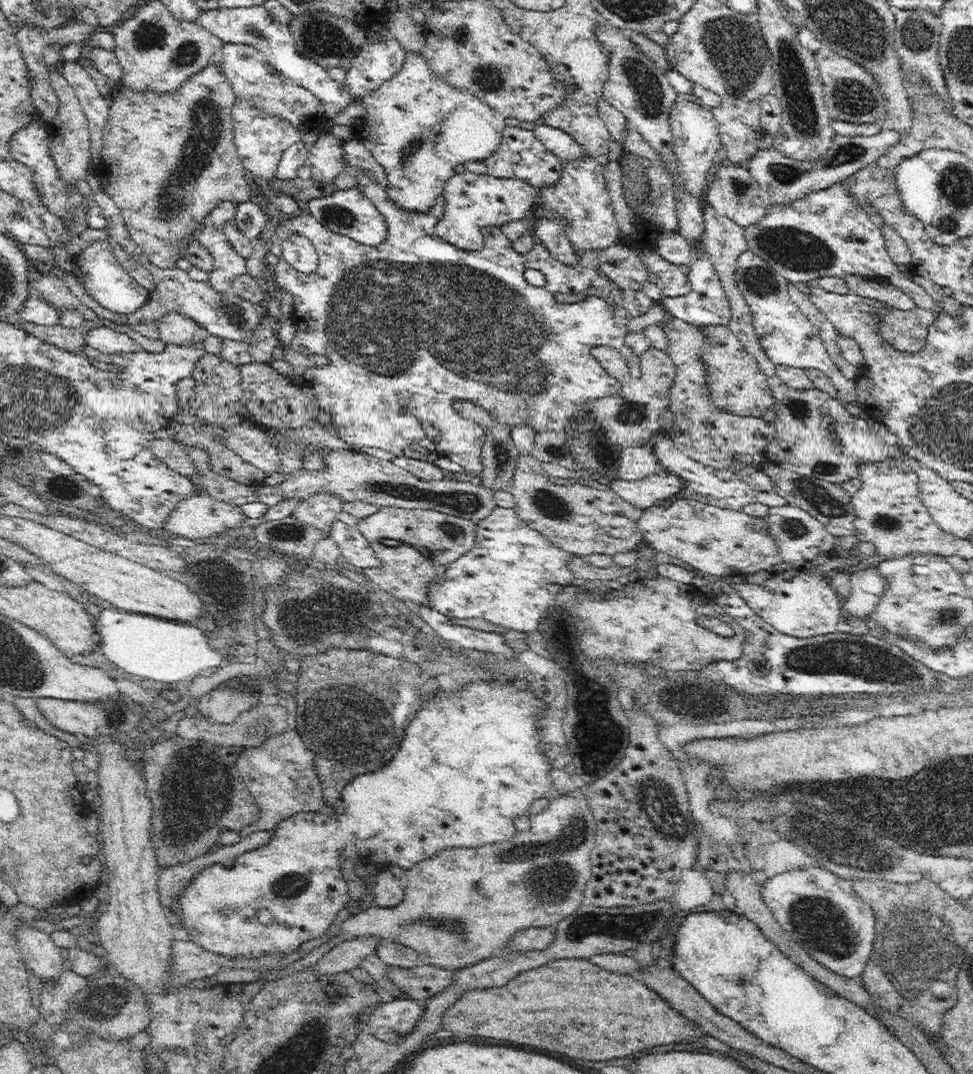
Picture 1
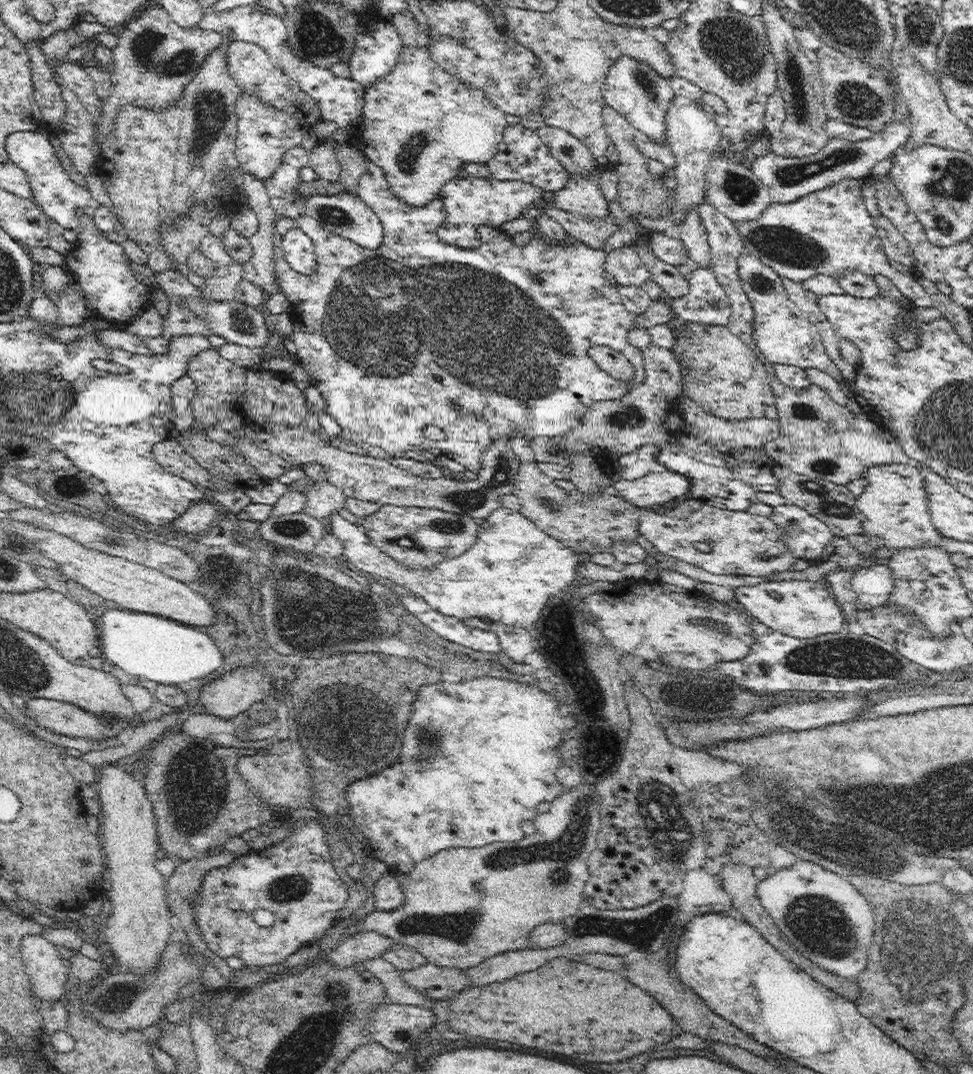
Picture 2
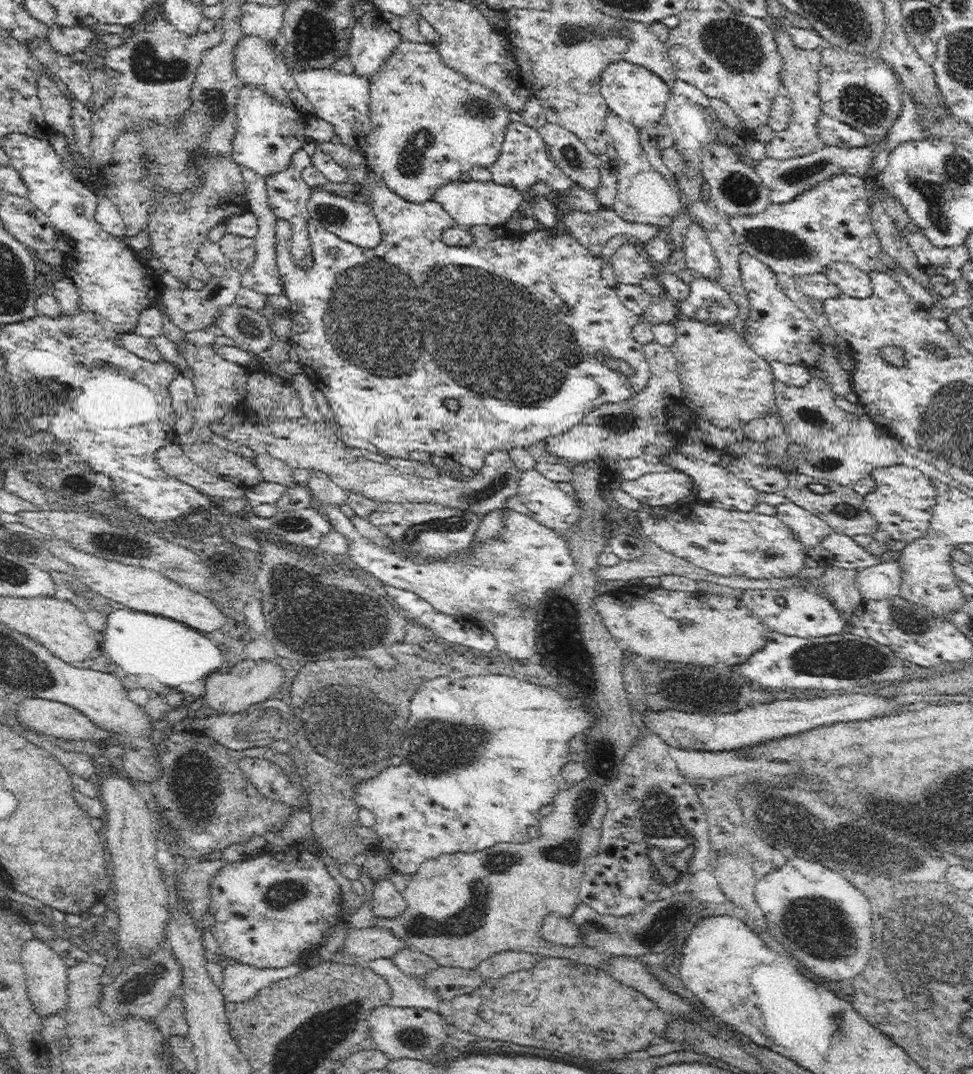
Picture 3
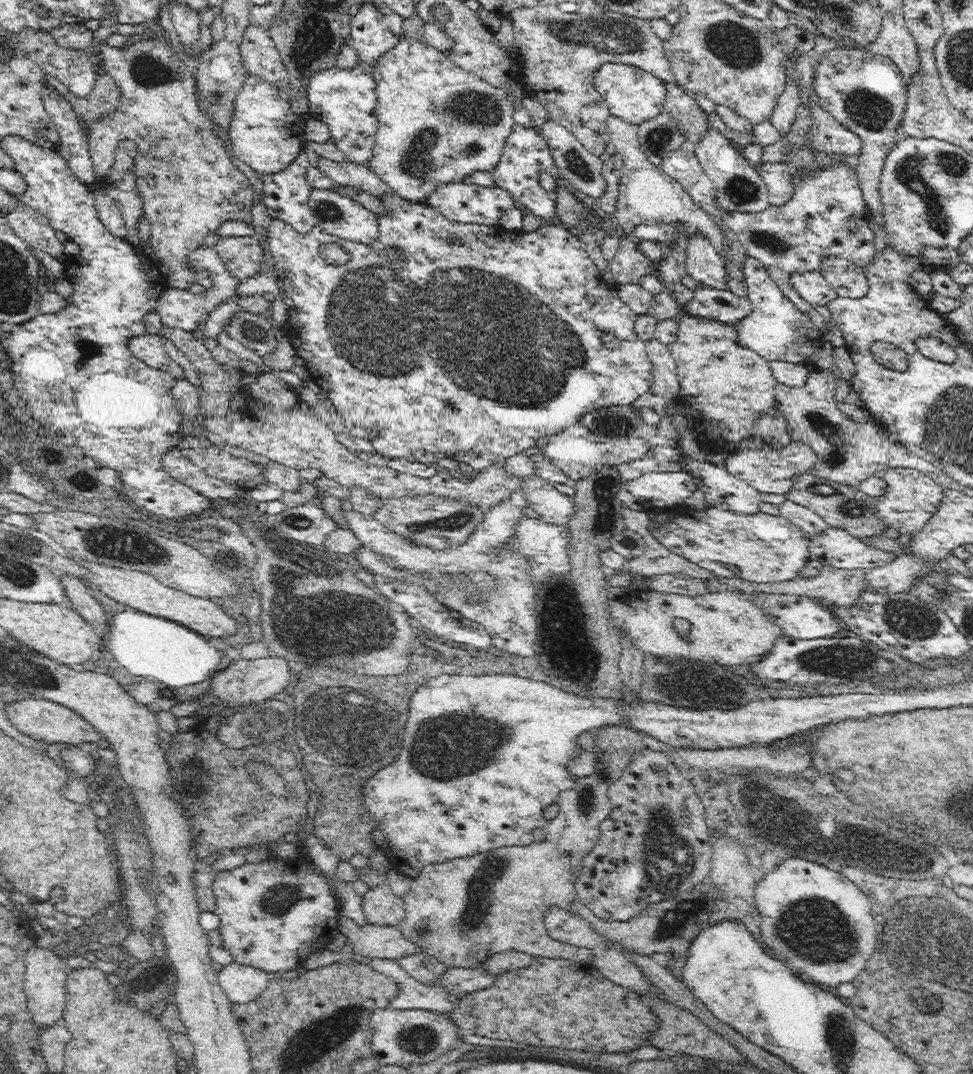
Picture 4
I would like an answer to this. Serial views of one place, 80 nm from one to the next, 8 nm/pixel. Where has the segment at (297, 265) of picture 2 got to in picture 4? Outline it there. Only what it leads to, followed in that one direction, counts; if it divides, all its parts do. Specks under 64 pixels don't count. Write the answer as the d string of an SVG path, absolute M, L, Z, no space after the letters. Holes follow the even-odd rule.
M302 150L299 156L290 162L280 172L274 174L261 173L260 180L262 185L263 203L271 219L280 219L287 222L298 232L307 233L312 227L316 226L316 217L308 206L312 187L308 181L307 174L311 167L307 154Z

